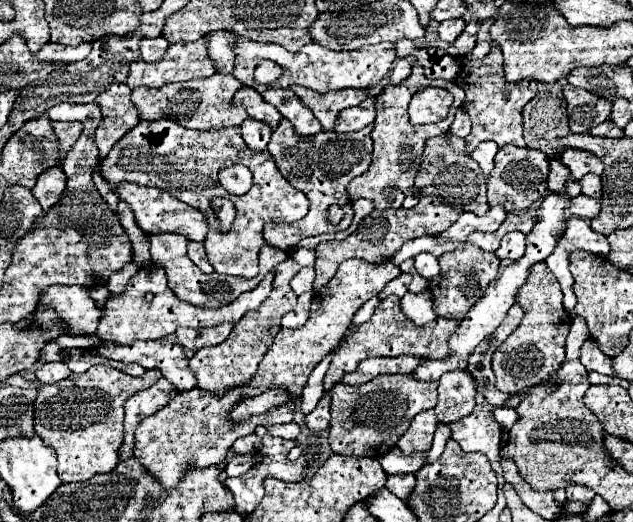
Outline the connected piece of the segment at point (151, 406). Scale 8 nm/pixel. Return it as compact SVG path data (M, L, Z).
M162 377L150 389L144 389L144 391L140 391L140 393L126 399L126 403L124 403L124 413L126 413L124 441L122 441L120 451L118 451L118 463L134 457L134 431L136 431L136 425L146 415L152 415L152 413L156 413L156 409L164 407L176 393L178 393L178 389Z

